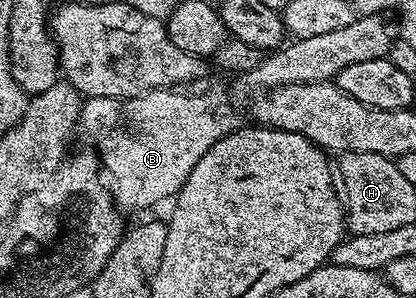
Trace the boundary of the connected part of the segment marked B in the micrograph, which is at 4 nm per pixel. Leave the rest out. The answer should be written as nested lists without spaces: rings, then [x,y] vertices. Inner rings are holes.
[[[167,88],[149,90],[131,98],[88,98],[82,103],[80,130],[86,133],[100,159],[101,169],[114,181],[113,201],[117,209],[146,210],[165,198],[173,199],[185,186],[192,168],[220,140],[224,140],[239,125],[238,114],[226,94],[218,90],[194,90],[198,88]]]

